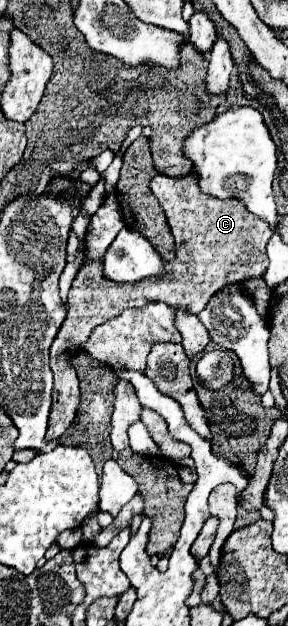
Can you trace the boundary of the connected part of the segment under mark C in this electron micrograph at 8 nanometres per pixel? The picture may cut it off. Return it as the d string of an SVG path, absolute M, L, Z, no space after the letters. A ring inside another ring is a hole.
M156 174L150 180L150 192L158 198L164 208L168 226L174 236L174 260L166 262L160 278L144 278L138 282L116 284L102 276L102 262L90 262L76 274L68 294L68 316L50 348L50 368L54 374L54 392L46 440L60 438L72 424L80 388L76 370L70 366L70 358L84 346L88 336L98 324L118 316L124 308L142 308L150 302L164 302L172 308L184 308L186 312L198 314L208 300L226 284L234 284L246 278L264 276L268 268L266 244L272 236L270 224L250 214L238 200L216 200L198 190L194 174L184 178L168 178Z

